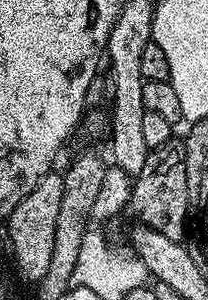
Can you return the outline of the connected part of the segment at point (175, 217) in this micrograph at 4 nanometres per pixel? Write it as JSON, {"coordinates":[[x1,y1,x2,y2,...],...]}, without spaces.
{"coordinates":[[168,143,146,153,144,170,134,180,134,189,130,195,129,211,139,216,147,228,154,228,168,238,178,240,186,232,186,219,191,219,190,191,186,173,186,154,181,147,174,148]]}

